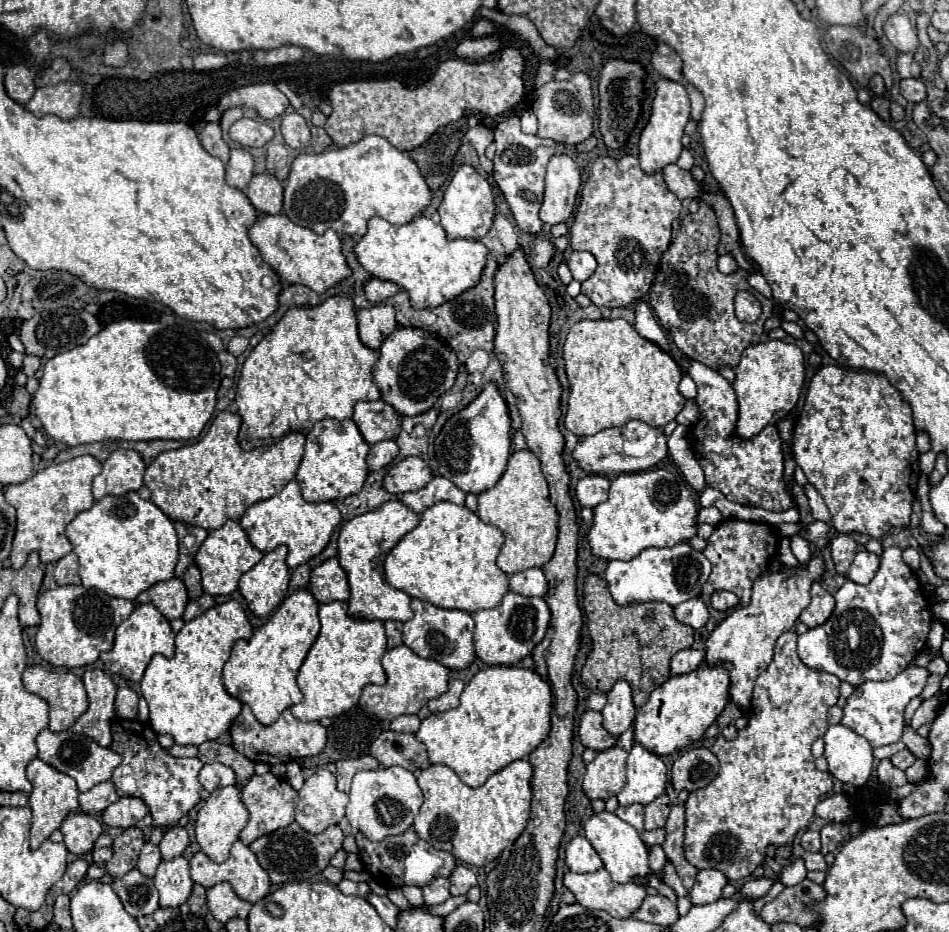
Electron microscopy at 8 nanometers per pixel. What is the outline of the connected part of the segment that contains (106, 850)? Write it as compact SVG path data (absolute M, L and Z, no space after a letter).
M101 847L101 849L93 849L93 863L97 867L105 867L105 863L111 861L111 847Z

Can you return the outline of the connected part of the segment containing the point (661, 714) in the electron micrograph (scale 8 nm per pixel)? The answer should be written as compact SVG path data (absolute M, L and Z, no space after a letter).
M701 665L689 675L673 675L663 685L659 685L647 699L647 703L637 711L633 721L633 741L643 743L653 755L671 755L699 741L705 729L721 715L729 701L729 675L723 667Z

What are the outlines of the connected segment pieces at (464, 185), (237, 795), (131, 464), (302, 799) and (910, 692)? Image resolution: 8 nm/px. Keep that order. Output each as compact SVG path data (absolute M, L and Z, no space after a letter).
M461 165L449 181L437 213L441 217L441 225L447 233L447 239L481 239L493 227L495 211L495 195L489 181L479 175L471 165Z
M237 785L233 787L221 787L211 793L211 797L201 805L195 821L195 839L201 847L201 851L215 863L223 863L229 857L231 845L237 841L241 829L249 821L249 811L241 801L241 789Z
M117 449L103 463L103 471L93 479L95 501L105 495L125 495L143 485L145 463L133 449Z
M327 769L313 773L299 791L295 821L307 833L321 833L345 817L349 795L337 791L335 775Z
M907 667L899 675L895 675L889 681L865 681L859 687L855 687L853 695L847 697L847 703L843 707L843 719L841 725L849 727L857 735L865 737L871 747L889 745L901 739L903 723L905 723L905 705L909 699L921 695L925 683L927 683L929 671L923 667Z

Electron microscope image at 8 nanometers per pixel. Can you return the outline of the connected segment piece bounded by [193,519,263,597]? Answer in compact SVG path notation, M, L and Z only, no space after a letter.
M227 521L221 529L215 529L215 531L209 531L207 539L201 543L199 551L195 553L195 565L199 567L201 571L201 585L203 585L203 591L209 593L209 595L229 595L237 589L237 583L239 583L239 577L249 571L253 565L257 565L261 561L263 553L259 549L255 549L245 531L241 529L241 525L237 521Z

